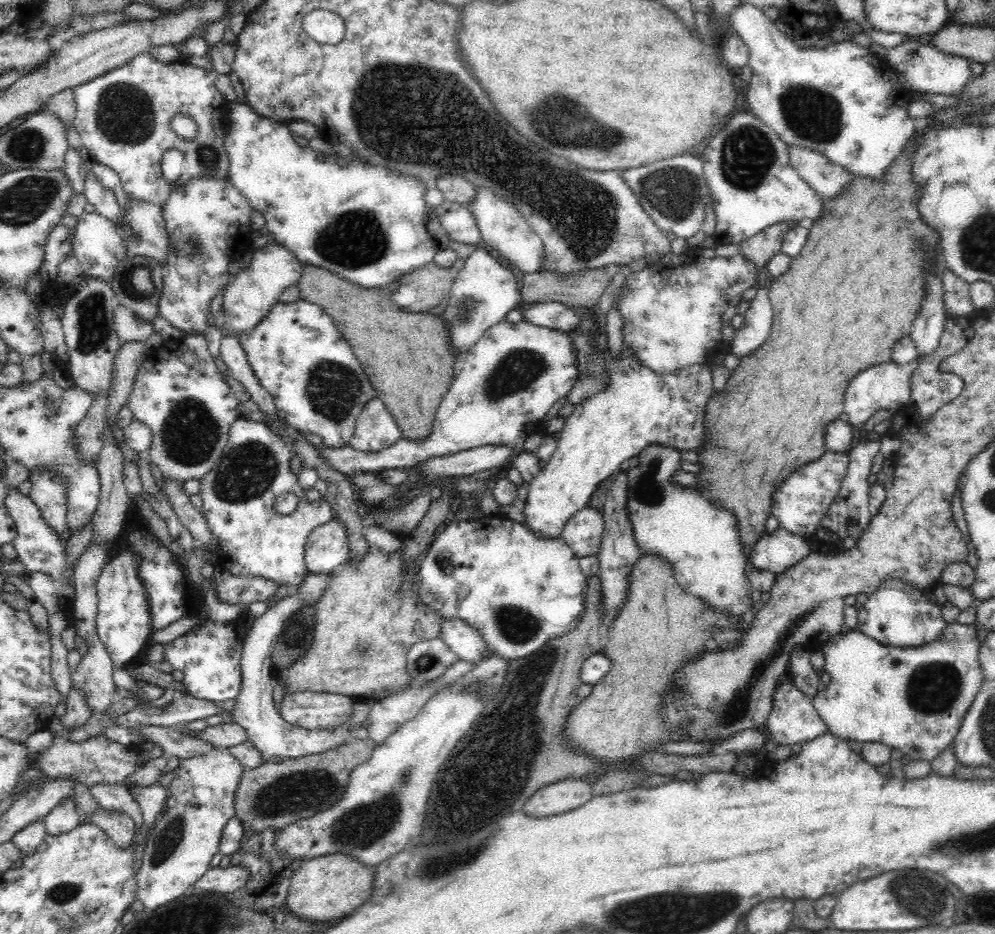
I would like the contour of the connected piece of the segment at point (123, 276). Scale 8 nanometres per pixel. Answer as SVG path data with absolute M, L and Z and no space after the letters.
M130 254L124 257L114 267L114 276L108 283L120 305L124 305L138 315L142 321L153 324L159 314L159 300L164 290L163 265L154 258L138 257Z

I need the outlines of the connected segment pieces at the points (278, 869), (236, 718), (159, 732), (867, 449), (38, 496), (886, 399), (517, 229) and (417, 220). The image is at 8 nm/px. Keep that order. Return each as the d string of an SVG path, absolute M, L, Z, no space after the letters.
M264 828L262 832L255 833L246 844L241 846L239 852L242 861L239 866L248 869L248 880L244 880L242 888L236 888L234 892L228 894L228 899L236 907L252 911L264 911L287 906L288 891L295 869L291 867L292 859L286 857L285 854L280 854L279 848L276 848L275 836L277 831L274 828Z
M308 572L300 585L292 587L289 596L270 603L266 612L260 618L256 618L244 638L240 660L240 692L235 698L235 706L230 711L230 717L232 724L240 725L247 732L248 740L262 755L262 763L270 763L270 760L276 756L294 758L294 756L308 756L332 750L344 742L351 741L354 736L359 738L359 733L354 729L350 731L350 726L362 725L367 720L370 702L366 699L360 699L360 704L355 706L356 714L348 724L321 731L310 731L290 725L278 716L278 712L274 709L272 690L275 674L270 661L272 646L277 642L277 636L282 632L287 620L292 620L292 616L316 607L316 603L321 601L328 590L330 582L332 582L330 574Z
M144 726L139 731L142 732L146 740L163 748L163 754L166 758L175 756L178 760L186 760L207 755L214 749L218 749L213 744L193 736L191 733L178 733L171 727Z
M868 441L859 443L851 448L847 454L849 456L849 465L847 475L841 484L838 496L828 509L827 515L822 519L821 526L830 528L833 533L838 535L840 540L845 538L861 539L861 534L867 529L871 523L873 514L869 509L869 492L868 476L870 476L870 468L872 461L878 452L880 452L880 443L878 441Z
M32 471L29 474L32 491L29 497L40 508L41 515L47 523L59 533L62 540L70 536L66 514L66 495L60 477L50 471Z
M888 362L864 369L850 382L843 402L846 422L853 430L862 430L877 410L897 410L907 405L911 398L911 373L903 365Z
M488 186L475 187L474 191L476 194L472 196L472 200L468 200L463 206L474 217L481 241L523 273L537 272L545 251L543 241L536 235L531 224L528 224L515 205L496 196Z
M230 101L228 111L228 122L230 123L229 132L224 138L224 151L228 153L229 170L227 179L229 182L244 195L254 211L263 214L266 228L274 234L275 242L286 247L298 257L301 263L320 267L340 275L342 278L356 283L361 287L384 288L384 284L394 282L394 280L404 275L416 272L425 264L433 260L434 255L440 248L437 240L433 238L426 229L425 214L429 212L424 193L430 184L422 183L416 177L406 176L403 173L394 173L390 169L370 165L364 160L360 160L355 154L352 157L341 156L338 153L333 155L324 154L312 150L309 146L298 146L292 139L291 131L286 124L276 123L271 119L260 116L252 108L244 103Z

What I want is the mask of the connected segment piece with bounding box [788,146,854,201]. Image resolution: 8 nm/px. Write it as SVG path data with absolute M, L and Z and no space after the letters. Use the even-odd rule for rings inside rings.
M789 146L788 151L792 167L824 201L841 195L854 180L844 168L833 164L818 152L800 146Z

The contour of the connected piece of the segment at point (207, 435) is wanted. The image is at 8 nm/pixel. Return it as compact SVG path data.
M190 335L182 339L168 339L159 346L148 348L147 357L140 365L136 382L129 396L129 413L152 429L152 444L147 452L148 458L160 468L167 478L177 478L182 482L201 479L212 470L228 444L232 423L240 418L237 411L239 402L217 367L215 359L208 351L204 335Z

